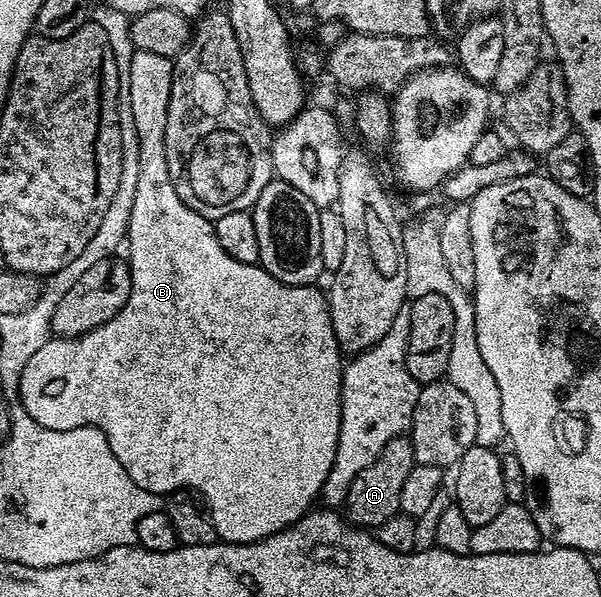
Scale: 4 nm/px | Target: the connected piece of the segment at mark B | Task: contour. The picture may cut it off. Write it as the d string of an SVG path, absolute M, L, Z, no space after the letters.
M164 142L141 144L141 160L138 162L138 168L140 170L138 173L138 186L135 187L134 208L130 213L126 239L126 250L128 248L126 259L128 267L132 270L132 289L128 295L128 300L122 306L122 310L118 310L118 314L114 314L114 318L110 318L110 322L106 322L86 334L64 339L48 339L31 356L30 362L26 362L26 366L22 370L18 402L26 410L26 414L30 414L30 418L34 418L34 422L38 422L38 426L46 426L50 430L74 430L75 428L97 428L102 430L102 434L106 434L106 442L110 442L110 450L114 450L114 458L118 458L118 462L122 462L122 470L126 470L126 474L130 474L130 478L134 478L134 482L138 482L138 486L142 486L146 490L157 494L171 494L181 490L191 490L193 493L201 492L205 500L203 500L203 503L212 517L213 526L216 527L217 537L223 543L249 544L250 542L258 542L270 534L282 531L283 528L289 528L294 522L298 522L302 517L308 515L310 509L317 503L323 483L326 482L326 476L330 474L331 467L334 466L335 450L338 449L339 423L342 422L342 386L345 365L342 361L340 362L342 353L332 329L332 319L328 313L328 297L321 289L319 292L319 287L307 284L283 284L278 282L278 278L274 278L267 270L261 268L259 264L247 264L230 258L230 254L226 254L226 250L222 250L222 246L218 243L213 221L206 219L194 210L190 210L190 206L186 206L186 202L182 202L182 198L178 198L178 190L174 190L174 182L170 182Z

